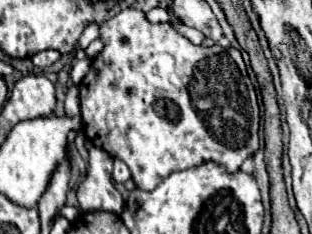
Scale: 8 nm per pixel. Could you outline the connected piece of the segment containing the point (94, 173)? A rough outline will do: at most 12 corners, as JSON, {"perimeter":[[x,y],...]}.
{"perimeter":[[91,147],[87,175],[77,189],[81,211],[121,215],[113,187],[113,157]]}

